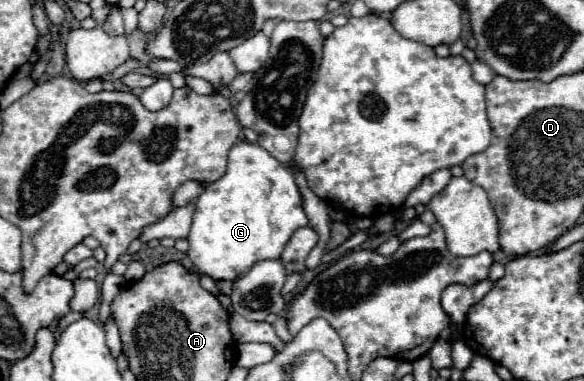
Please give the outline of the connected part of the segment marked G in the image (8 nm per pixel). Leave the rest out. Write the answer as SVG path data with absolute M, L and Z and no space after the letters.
M243 141L231 147L229 151L227 175L207 185L195 201L195 215L191 223L191 233L187 237L189 241L187 257L191 259L197 273L205 273L215 281L221 281L221 279L233 281L243 273L247 273L253 267L253 263L259 259L279 259L291 233L305 225L307 225L307 215L303 211L301 191L295 183L291 169L283 167L283 163L279 163L263 147Z

